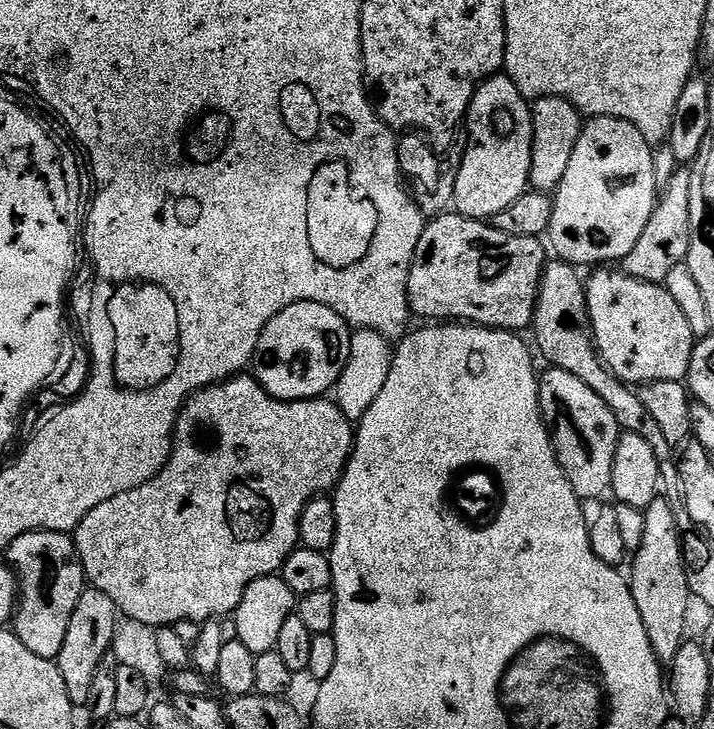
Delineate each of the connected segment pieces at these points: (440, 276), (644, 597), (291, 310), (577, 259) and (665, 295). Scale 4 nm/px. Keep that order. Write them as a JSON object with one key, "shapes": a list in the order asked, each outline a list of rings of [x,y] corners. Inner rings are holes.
{"shapes":[[[[441,214],[429,219],[410,266],[408,306],[411,315],[421,316],[424,322],[471,322],[481,328],[501,328],[503,332],[517,334],[531,329],[546,263],[540,243],[537,237],[502,234],[502,230],[492,227],[491,223],[467,220],[459,214]]],[[[663,498],[653,500],[652,505],[643,509],[643,514],[646,530],[640,548],[631,557],[630,587],[634,606],[642,614],[642,626],[646,626],[646,638],[650,638],[650,646],[661,665],[668,666],[686,642],[686,602],[690,593],[681,548],[682,524],[674,518],[674,510]]],[[[303,300],[286,306],[262,330],[251,371],[257,382],[279,400],[314,400],[331,393],[351,354],[353,329],[330,306]]],[[[609,116],[591,117],[574,146],[574,154],[570,154],[566,175],[554,193],[554,214],[546,236],[552,239],[555,255],[577,266],[608,266],[611,260],[624,261],[626,254],[638,246],[638,238],[642,238],[642,230],[646,230],[646,222],[650,222],[650,214],[658,203],[655,165],[653,145],[648,144],[630,122]]],[[[596,270],[592,277],[587,277],[588,317],[592,323],[592,339],[596,342],[604,367],[614,373],[618,379],[629,386],[639,386],[650,382],[683,381],[688,374],[692,357],[693,321],[682,314],[682,306],[670,298],[668,289],[663,284],[651,284],[633,276],[627,276],[623,270]]]]}

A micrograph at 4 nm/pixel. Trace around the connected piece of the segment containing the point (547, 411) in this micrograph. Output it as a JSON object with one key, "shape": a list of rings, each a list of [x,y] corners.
{"shape":[[[549,367],[547,371],[545,376],[543,373],[539,377],[540,409],[552,434],[552,449],[574,494],[581,501],[589,502],[612,487],[614,450],[622,429],[614,414],[610,414],[610,406],[606,406],[586,382],[574,378],[574,374],[566,374],[561,368]]]}

